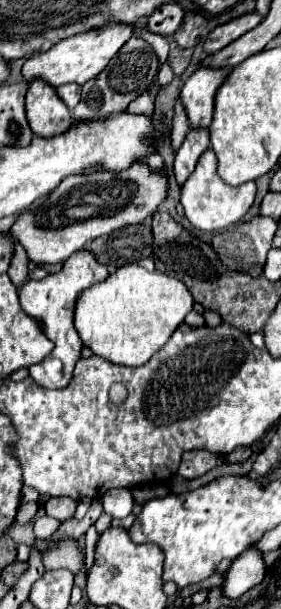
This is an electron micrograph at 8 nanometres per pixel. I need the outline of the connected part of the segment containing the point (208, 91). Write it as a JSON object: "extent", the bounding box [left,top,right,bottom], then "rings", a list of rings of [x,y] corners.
{"extent":[180,67,230,127],"rings":[[[200,67],[184,83],[180,95],[192,127],[208,127],[214,115],[214,97],[230,75],[228,67]]]}

